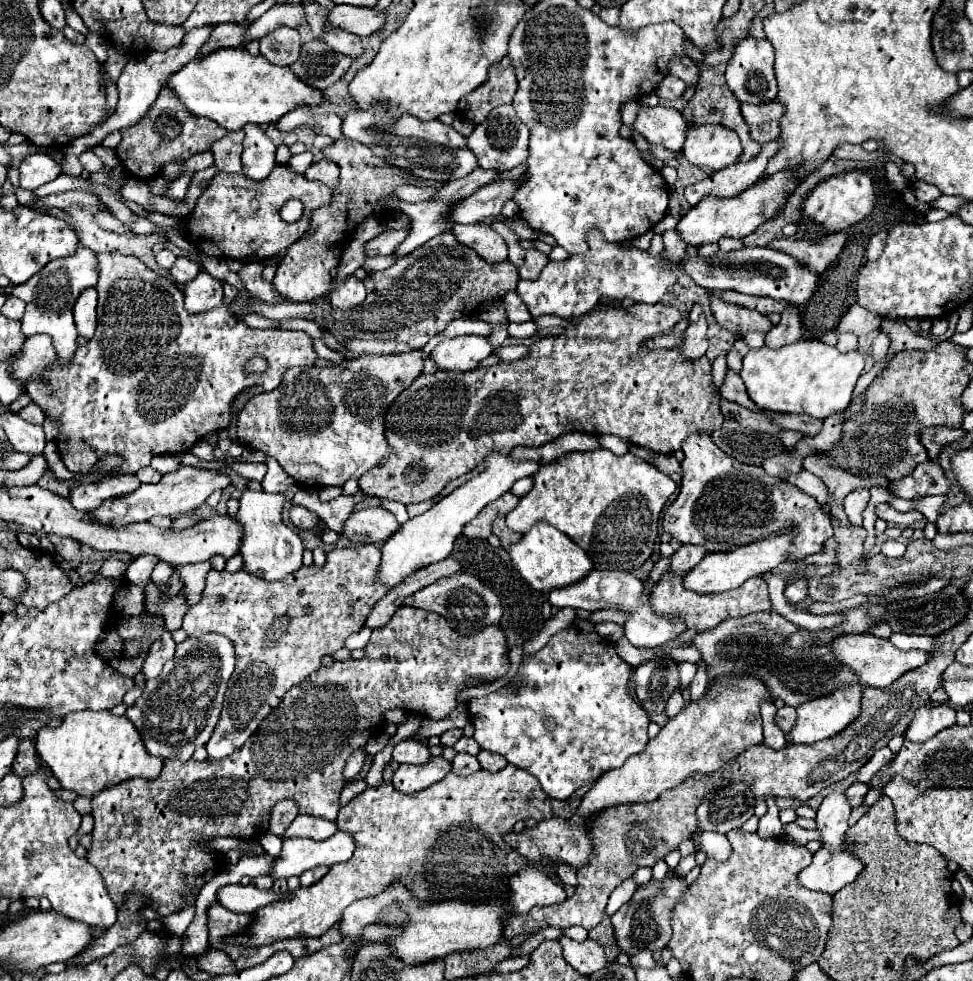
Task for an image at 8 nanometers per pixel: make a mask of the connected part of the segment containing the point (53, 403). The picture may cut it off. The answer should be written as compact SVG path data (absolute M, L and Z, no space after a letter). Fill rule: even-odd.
M96 253L96 259L100 273L96 283L98 329L94 337L86 345L78 345L78 351L68 365L56 363L56 353L48 335L30 337L22 347L22 357L12 365L12 375L28 381L26 393L44 415L54 415L58 419L58 453L70 473L94 473L96 463L104 455L118 455L124 463L104 473L134 475L138 469L148 467L154 455L184 453L196 441L204 439L204 435L228 427L230 407L240 391L252 385L262 385L264 391L272 391L280 385L286 369L312 367L318 359L312 337L304 331L252 329L224 305L220 309L190 315L184 309L182 291L172 281L150 271L138 257ZM256 355L262 355L268 361L268 369L262 373L248 373L246 363ZM38 375L48 379L40 381Z

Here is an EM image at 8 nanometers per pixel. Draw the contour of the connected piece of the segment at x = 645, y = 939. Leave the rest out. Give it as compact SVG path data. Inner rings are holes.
M672 873L666 875L666 879L662 883L658 881L650 881L644 887L640 887L632 899L622 905L614 915L612 915L612 929L614 929L614 937L616 937L616 945L622 953L626 955L636 955L642 949L664 949L672 937L672 925L670 925L670 917L672 917L672 907L676 905L676 901L684 895L684 891L688 889L688 885L684 883L682 877L674 877Z

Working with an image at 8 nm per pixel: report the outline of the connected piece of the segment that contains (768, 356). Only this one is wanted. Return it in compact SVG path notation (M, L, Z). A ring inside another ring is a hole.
M796 341L780 349L752 349L744 357L740 371L746 383L750 399L768 411L778 413L806 413L810 417L826 419L832 413L842 413L850 401L856 381L864 369L864 357L860 351L840 353L836 347L824 345L822 341Z

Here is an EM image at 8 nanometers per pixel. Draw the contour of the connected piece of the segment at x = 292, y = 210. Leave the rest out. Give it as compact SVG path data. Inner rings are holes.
M286 201L280 209L280 215L284 221L298 221L302 217L302 211L304 211L304 205L300 201Z

